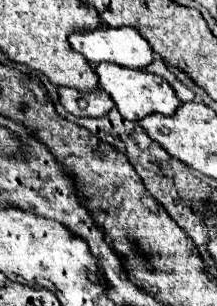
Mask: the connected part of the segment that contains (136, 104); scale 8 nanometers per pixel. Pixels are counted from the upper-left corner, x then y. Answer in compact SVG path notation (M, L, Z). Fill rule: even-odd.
M105 62L105 64L95 66L95 72L99 74L101 90L105 90L113 98L117 110L121 112L121 116L125 116L125 120L139 122L149 114L173 116L173 112L177 112L177 108L181 106L181 100L177 98L173 86L165 78L151 74L147 70L133 70L133 68Z

